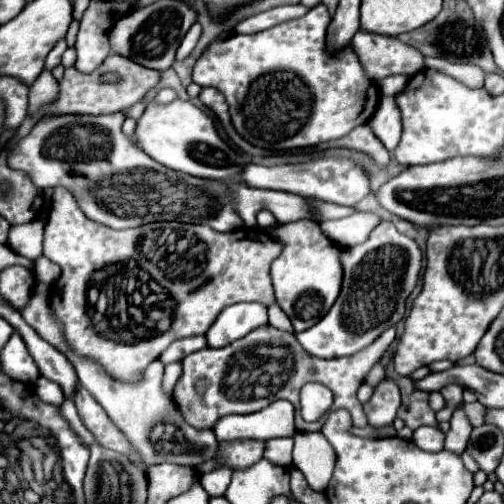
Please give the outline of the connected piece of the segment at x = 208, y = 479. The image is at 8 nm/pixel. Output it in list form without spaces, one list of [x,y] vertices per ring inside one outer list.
[[[219,467],[213,473],[201,475],[201,485],[211,497],[223,495],[229,487],[229,481],[231,481],[231,469],[229,467]]]

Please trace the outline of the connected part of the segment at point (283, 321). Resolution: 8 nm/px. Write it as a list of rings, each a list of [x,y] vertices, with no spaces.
[[[277,303],[269,305],[269,323],[271,323],[273,327],[283,329],[283,331],[293,331],[289,317],[279,309],[279,305],[277,305]]]

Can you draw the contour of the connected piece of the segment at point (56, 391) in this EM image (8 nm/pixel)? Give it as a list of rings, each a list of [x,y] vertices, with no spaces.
[[[39,377],[39,379],[37,379],[37,383],[35,383],[35,391],[37,391],[37,395],[39,395],[45,403],[61,405],[61,403],[65,401],[63,391],[59,389],[59,385],[55,385],[53,381],[47,381],[45,377]]]

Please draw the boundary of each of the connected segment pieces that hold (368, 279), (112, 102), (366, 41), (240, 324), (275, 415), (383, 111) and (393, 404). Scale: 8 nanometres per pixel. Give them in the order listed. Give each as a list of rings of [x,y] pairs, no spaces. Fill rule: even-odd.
[[[379,223],[367,241],[341,249],[343,285],[335,305],[329,313],[311,329],[299,333],[303,349],[317,357],[341,357],[355,355],[375,341],[385,329],[393,327],[405,315],[405,303],[415,289],[421,273],[423,253],[413,239],[397,233],[393,223]]]
[[[111,53],[111,55],[103,61],[103,65],[97,67],[97,69],[95,69],[93,73],[89,73],[89,75],[79,73],[75,67],[69,67],[69,69],[65,69],[65,77],[63,77],[63,81],[59,83],[59,85],[61,85],[61,97],[59,97],[59,101],[53,103],[53,105],[43,107],[43,109],[37,111],[33,117],[27,117],[27,119],[23,121],[23,125],[17,129],[17,133],[21,133],[19,137],[25,137],[25,133],[33,129],[35,119],[39,119],[39,117],[55,117],[55,115],[59,117],[59,115],[63,115],[63,113],[107,115],[107,113],[123,111],[123,109],[127,109],[127,107],[143,101],[143,97],[147,95],[147,91],[151,91],[151,89],[159,83],[159,77],[161,77],[159,71],[141,67],[141,65],[137,65],[135,61],[131,61],[131,59],[127,59],[127,57],[121,57],[121,55],[115,55],[115,53]],[[107,71],[119,73],[119,75],[123,77],[123,81],[117,83],[117,85],[101,85],[101,83],[99,83],[99,77],[101,77],[103,73],[107,73]]]
[[[359,29],[351,45],[361,59],[365,73],[373,81],[381,81],[389,75],[411,77],[425,67],[425,57],[397,37],[379,37],[379,33],[363,33]]]
[[[235,303],[219,313],[215,323],[207,331],[209,347],[225,347],[235,339],[245,337],[245,333],[253,331],[267,323],[267,307],[261,303]]]
[[[273,401],[257,413],[227,415],[213,431],[219,441],[293,437],[293,405],[289,401]]]
[[[381,97],[375,115],[369,121],[375,137],[385,145],[391,153],[401,139],[401,113],[393,101],[393,97]]]
[[[383,379],[375,387],[373,397],[363,407],[365,407],[365,415],[371,427],[385,427],[393,423],[399,405],[401,405],[399,387],[391,379]]]

